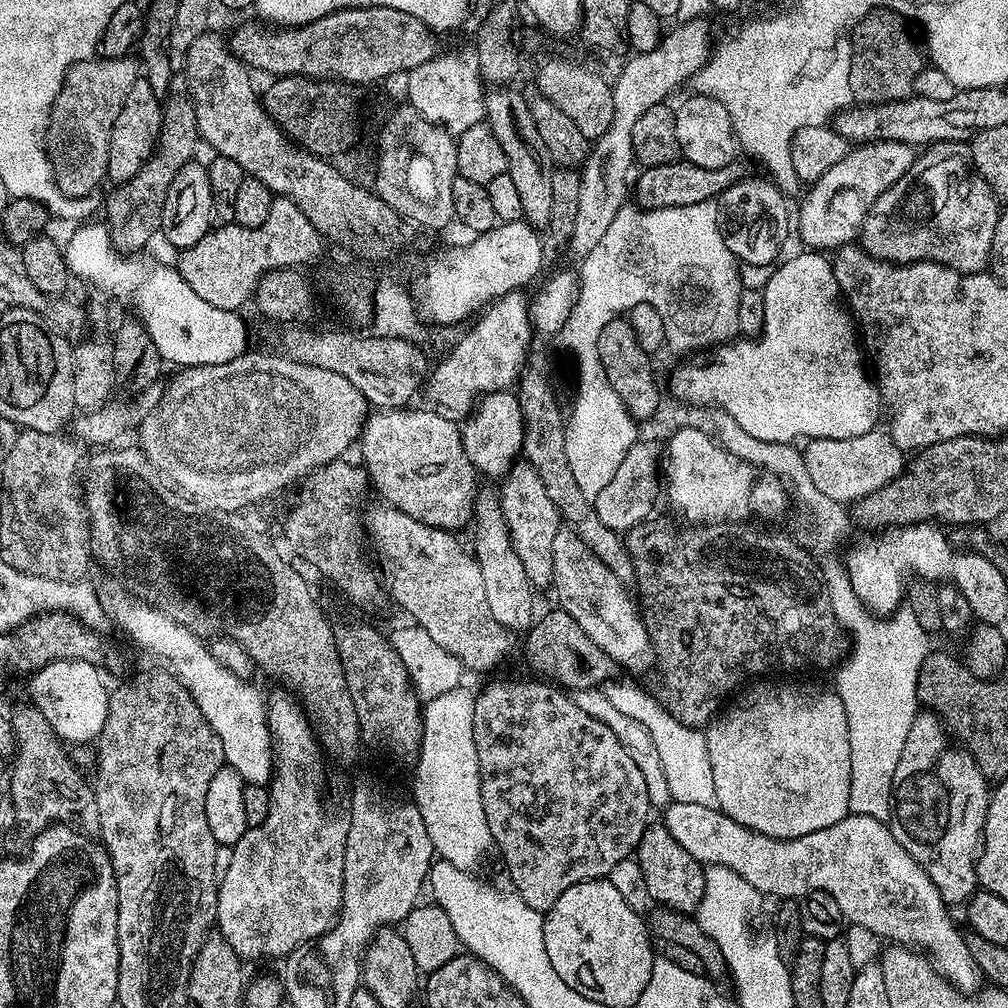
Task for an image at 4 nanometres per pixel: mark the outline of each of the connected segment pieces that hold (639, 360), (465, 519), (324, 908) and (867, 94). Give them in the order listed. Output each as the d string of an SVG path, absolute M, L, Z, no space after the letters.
M624 316L606 322L598 338L598 358L602 358L608 384L614 386L619 407L637 422L650 419L660 408L660 388L651 368L653 357L638 346L638 334L634 334L634 326Z
M393 408L391 410L376 410L369 415L368 419L364 421L364 430L360 433L358 441L358 449L360 448L360 456L362 467L368 474L368 478L373 489L377 488L380 491L379 498L385 505L392 505L400 511L404 511L410 515L411 518L417 519L418 522L429 524L432 527L445 528L449 530L459 530L458 528L469 527L470 521L474 516L474 509L476 506L476 497L478 495L478 487L476 488L476 479L478 473L476 468L470 462L470 458L464 449L464 437L461 429L458 427L457 421L447 420L442 414L438 414L434 410L427 410L428 412L408 412L412 410L405 410L404 408Z
M279 690L270 696L270 703L267 705L268 729L272 735L272 751L274 753L274 771L268 788L268 801L270 802L270 810L266 814L266 822L262 822L258 826L249 828L246 834L242 834L242 838L237 844L231 845L230 852L232 857L228 860L228 869L223 869L222 875L218 880L218 891L216 894L216 922L215 927L218 934L226 942L230 942L230 946L234 950L234 954L238 954L241 961L248 960L276 960L279 961L298 946L309 944L311 940L316 940L323 936L333 924L336 923L337 916L340 915L340 903L342 902L342 894L344 893L344 833L345 829L340 828L334 821L328 817L328 812L324 809L324 800L320 797L320 786L324 782L324 764L325 757L322 755L322 749L319 739L316 735L316 729L308 715L304 711L301 701L297 699L291 691Z
M877 10L864 16L852 32L852 69L850 70L850 86L852 98L857 105L889 104L895 100L907 100L915 93L915 79L926 67L926 48L912 37L909 21L899 12Z

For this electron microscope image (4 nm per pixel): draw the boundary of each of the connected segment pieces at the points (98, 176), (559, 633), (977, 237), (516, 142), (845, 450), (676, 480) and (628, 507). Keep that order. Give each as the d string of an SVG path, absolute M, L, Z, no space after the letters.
M132 58L83 60L66 74L62 90L48 114L46 147L56 183L67 195L88 198L100 183L105 183L110 158L110 130L114 118L118 118L122 110L122 102L126 102L126 94L130 94L130 86L134 86L137 79L138 64Z
M553 607L553 612L546 613L541 620L539 617L527 636L524 652L528 655L529 666L541 672L536 673L541 677L551 678L561 689L594 688L613 679L614 663L611 657L600 650L586 636L586 630L582 630L582 626L578 626L578 622L574 622L574 618L570 618L570 614L563 612L560 607Z
M951 143L927 145L916 161L874 202L860 228L858 243L865 252L891 264L917 264L929 260L945 264L959 272L983 272L992 259L994 226L998 226L1001 205L979 172L972 167L967 155L959 156Z
M512 86L489 87L484 94L484 115L502 146L502 152L506 154L507 172L522 197L524 220L531 228L544 230L550 222L550 210L554 203L554 194L550 191L554 165L550 150L546 150L546 142L542 142L542 137L538 135L538 126L534 126L534 114L530 114L526 96L514 89Z
M884 430L858 434L858 438L818 438L802 448L807 473L816 489L834 501L851 506L898 480L906 467L906 453L894 446Z
M680 428L669 438L662 476L666 481L666 500L668 496L669 506L678 515L685 516L687 523L692 526L720 526L723 520L740 522L743 516L748 516L751 512L757 512L760 516L776 516L787 506L788 500L790 502L789 493L779 479L773 475L761 474L754 465L728 453L714 435L708 432L706 434L700 428Z
M640 438L634 446L630 446L626 458L622 458L622 463L618 465L614 479L604 487L602 494L598 494L594 502L598 518L606 526L610 526L610 530L626 534L630 529L637 528L649 519L647 516L651 514L656 499L659 496L661 499L662 496L662 480L658 475L658 465L661 460L661 449L659 452L652 440Z

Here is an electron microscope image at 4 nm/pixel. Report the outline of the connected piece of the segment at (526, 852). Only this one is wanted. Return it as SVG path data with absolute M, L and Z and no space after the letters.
M496 680L485 686L481 692L475 693L474 702L474 746L478 750L478 766L480 767L480 793L482 794L482 810L486 814L486 822L490 826L492 843L495 851L500 851L504 859L504 868L512 879L511 887L517 896L526 902L526 906L534 906L541 914L547 914L570 886L580 884L584 880L603 880L610 870L618 866L618 862L629 859L640 845L642 834L650 823L650 805L646 794L646 782L642 779L642 770L634 763L634 758L626 754L626 746L614 738L614 730L602 722L598 722L586 710L581 710L567 691L548 682L536 680Z

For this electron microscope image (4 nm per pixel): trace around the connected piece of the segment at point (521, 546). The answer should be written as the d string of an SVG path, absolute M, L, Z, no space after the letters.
M513 466L509 468L499 485L500 505L506 518L506 526L510 530L510 538L514 542L514 550L518 558L522 558L522 566L526 566L526 578L530 578L533 589L548 588L554 574L554 538L562 527L560 511L550 502L550 494L546 494L546 486L542 486L542 478L532 468Z

